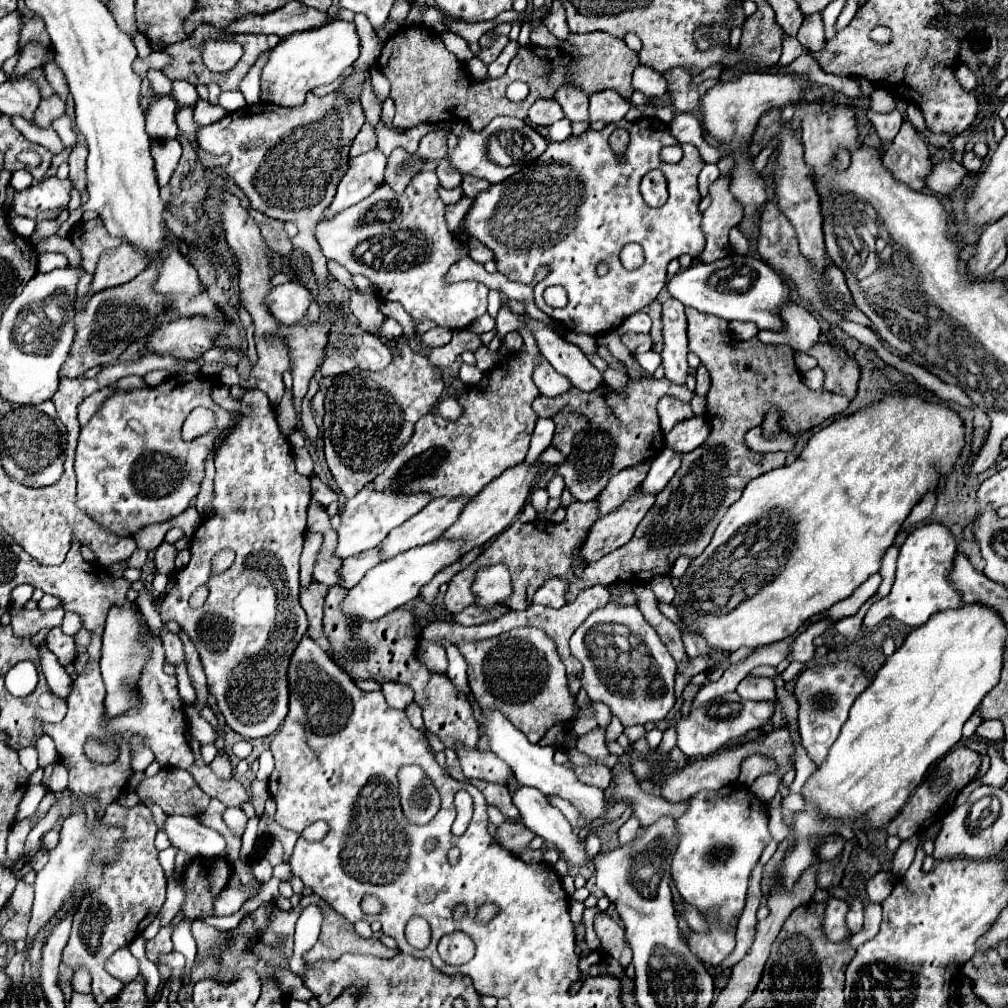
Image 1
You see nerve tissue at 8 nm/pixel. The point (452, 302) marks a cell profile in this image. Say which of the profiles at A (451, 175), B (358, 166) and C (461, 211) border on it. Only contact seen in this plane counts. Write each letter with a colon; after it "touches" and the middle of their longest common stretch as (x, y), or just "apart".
A: touches (437, 176)
B: touches (353, 204)
C: touches (447, 224)

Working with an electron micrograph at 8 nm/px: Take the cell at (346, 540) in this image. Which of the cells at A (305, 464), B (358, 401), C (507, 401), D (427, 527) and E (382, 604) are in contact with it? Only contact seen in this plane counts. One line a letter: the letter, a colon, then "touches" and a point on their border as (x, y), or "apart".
A: apart
B: touches (360, 490)
C: touches (402, 493)
D: touches (404, 521)
E: apart

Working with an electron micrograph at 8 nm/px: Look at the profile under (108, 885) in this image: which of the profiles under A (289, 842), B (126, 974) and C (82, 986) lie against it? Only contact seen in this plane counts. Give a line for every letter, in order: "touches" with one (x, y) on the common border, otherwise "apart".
A: apart
B: touches (107, 961)
C: touches (89, 975)

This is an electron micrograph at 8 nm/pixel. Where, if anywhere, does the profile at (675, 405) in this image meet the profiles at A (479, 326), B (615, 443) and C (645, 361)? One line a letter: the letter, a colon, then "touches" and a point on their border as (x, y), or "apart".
A: apart
B: touches (657, 410)
C: apart

